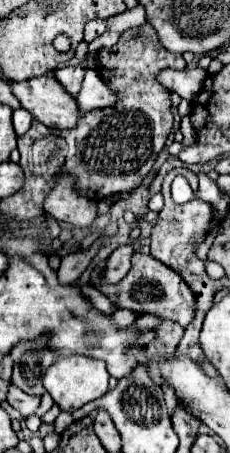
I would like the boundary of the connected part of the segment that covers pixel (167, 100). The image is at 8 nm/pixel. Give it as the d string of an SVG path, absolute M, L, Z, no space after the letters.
M151 23L123 31L113 47L99 49L97 59L97 71L101 73L101 79L113 93L117 93L117 105L93 109L81 115L75 129L67 131L33 123L29 133L17 141L17 145L31 145L31 141L51 133L63 137L69 145L67 161L71 163L63 165L65 171L55 175L53 185L61 175L73 175L75 187L91 201L101 201L123 191L133 191L147 177L173 127L171 91L157 81L157 73L173 65L187 65L181 55L173 55L161 45Z

